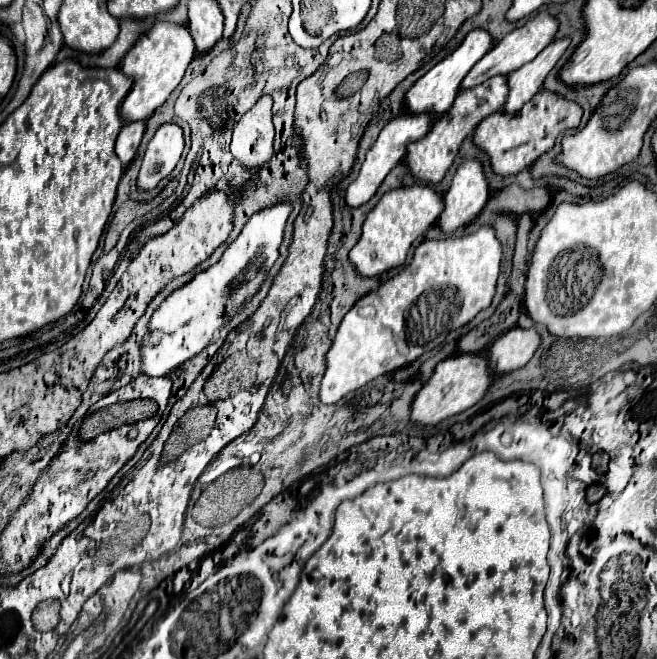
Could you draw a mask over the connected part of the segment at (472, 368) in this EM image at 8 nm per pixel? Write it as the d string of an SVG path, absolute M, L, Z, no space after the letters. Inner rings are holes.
M460 353L440 361L428 379L428 383L416 393L412 403L412 421L418 425L436 425L460 411L466 411L474 403L478 403L490 387L490 371L488 359L478 353Z

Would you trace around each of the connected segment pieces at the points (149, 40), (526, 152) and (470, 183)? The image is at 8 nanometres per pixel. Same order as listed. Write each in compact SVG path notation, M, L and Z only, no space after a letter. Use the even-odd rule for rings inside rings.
M158 21L148 33L144 33L134 47L124 55L120 71L132 79L132 89L120 105L120 117L124 121L146 121L176 89L182 81L186 67L194 59L196 49L190 31L184 25Z
M538 91L518 113L504 113L496 111L494 115L488 115L482 119L482 123L474 131L474 145L482 149L490 157L492 171L500 177L516 175L522 169L528 169L542 153L550 151L556 143L556 137L566 131L580 125L582 107L566 101L554 93Z
M464 161L456 169L452 185L444 195L444 211L438 217L440 229L444 233L452 233L458 227L472 223L486 205L488 197L490 189L480 161Z

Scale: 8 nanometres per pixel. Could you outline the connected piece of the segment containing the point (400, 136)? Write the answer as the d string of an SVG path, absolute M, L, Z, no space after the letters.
M406 113L406 115L394 117L394 119L380 131L380 135L378 135L378 139L374 141L374 145L368 149L366 159L364 159L364 163L362 163L362 169L360 169L358 177L348 185L346 195L344 195L346 205L348 205L348 207L360 207L360 205L368 203L368 201L372 199L372 195L376 193L376 189L380 187L380 183L384 181L384 177L390 173L390 169L404 157L408 143L422 139L422 137L430 131L430 127L432 127L432 119L430 119L430 115L426 115L426 113L418 113L418 115Z

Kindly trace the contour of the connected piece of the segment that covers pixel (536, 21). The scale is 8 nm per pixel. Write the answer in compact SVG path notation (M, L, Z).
M540 11L536 13L534 17L530 17L522 27L514 29L512 33L508 33L502 41L498 41L470 71L468 75L464 77L462 81L462 89L468 89L468 87L476 87L480 83L484 83L486 79L494 77L494 75L506 75L506 73L512 73L514 69L522 67L524 63L532 61L546 45L550 45L554 41L554 35L558 31L558 21L546 13L546 11Z

